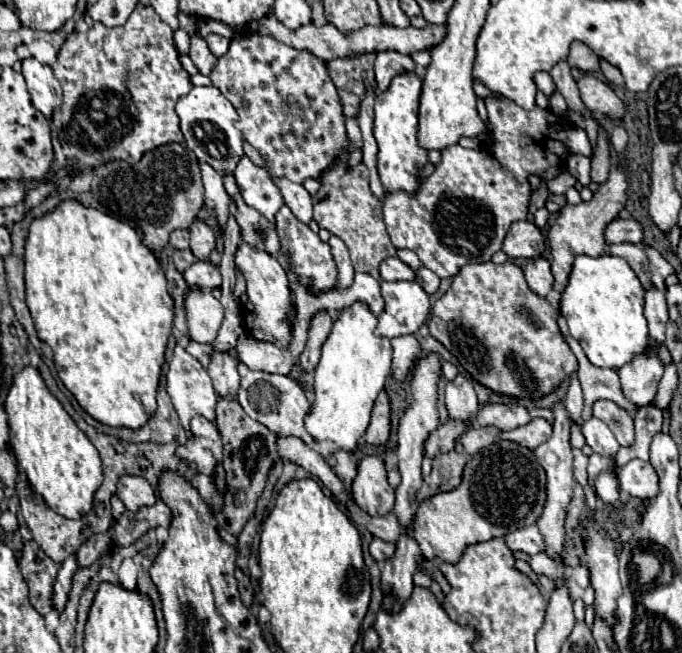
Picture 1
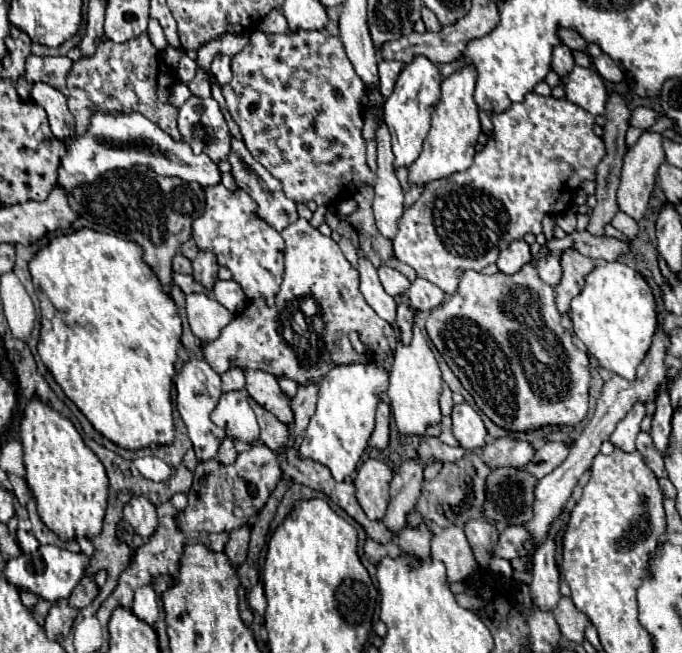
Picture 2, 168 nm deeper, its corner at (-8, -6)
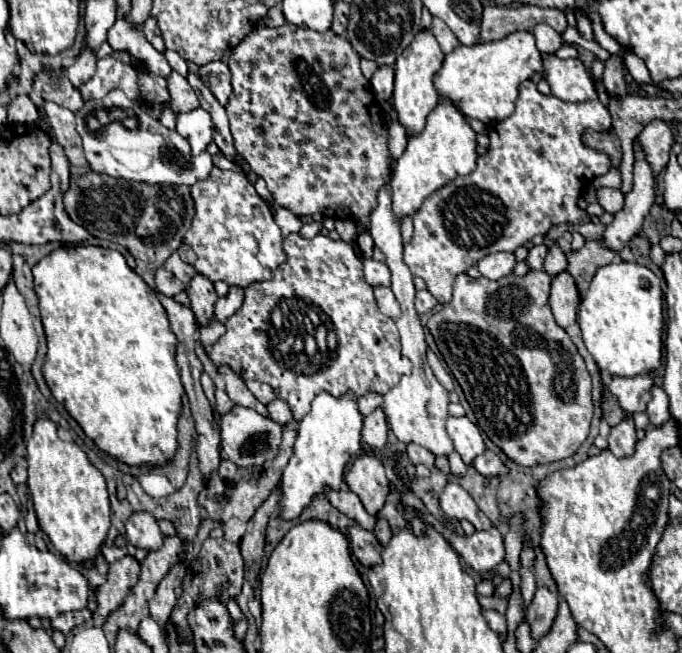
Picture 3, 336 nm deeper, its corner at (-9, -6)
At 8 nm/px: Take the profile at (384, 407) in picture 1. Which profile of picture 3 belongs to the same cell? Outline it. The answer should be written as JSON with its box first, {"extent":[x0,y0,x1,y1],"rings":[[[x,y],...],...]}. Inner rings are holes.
{"extent":[361,408,387,448],"rings":[[[381,408],[373,410],[369,416],[363,418],[363,430],[361,438],[371,448],[383,448],[387,442],[387,420]]]}

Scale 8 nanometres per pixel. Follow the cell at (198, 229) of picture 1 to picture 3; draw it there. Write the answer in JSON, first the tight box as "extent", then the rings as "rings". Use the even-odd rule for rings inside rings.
{"extent":[187,274,217,326],"rings":[[[197,274],[189,284],[187,296],[191,300],[191,310],[195,314],[197,326],[209,326],[209,322],[213,318],[213,306],[217,302],[213,282],[209,282],[205,276]]]}

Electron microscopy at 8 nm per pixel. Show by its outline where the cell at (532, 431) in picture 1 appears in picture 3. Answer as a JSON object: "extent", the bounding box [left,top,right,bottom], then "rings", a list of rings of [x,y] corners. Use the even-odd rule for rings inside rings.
{"extent":[473,450,507,476],"rings":[[[487,450],[485,454],[481,454],[479,458],[475,458],[473,468],[475,468],[479,474],[483,474],[483,476],[503,476],[503,474],[507,474],[507,468],[505,468],[505,464],[499,460],[499,456],[493,454],[493,452],[489,452],[489,450]]]}

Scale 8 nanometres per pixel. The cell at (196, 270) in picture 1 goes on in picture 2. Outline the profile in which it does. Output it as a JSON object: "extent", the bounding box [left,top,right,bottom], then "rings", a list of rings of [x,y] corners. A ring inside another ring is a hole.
{"extent":[172,274,204,294],"rings":[[[174,274],[172,276],[172,280],[186,292],[186,294],[190,294],[190,292],[204,292],[202,290],[202,286],[198,286],[198,282],[194,282],[194,276],[184,276],[184,274]]]}

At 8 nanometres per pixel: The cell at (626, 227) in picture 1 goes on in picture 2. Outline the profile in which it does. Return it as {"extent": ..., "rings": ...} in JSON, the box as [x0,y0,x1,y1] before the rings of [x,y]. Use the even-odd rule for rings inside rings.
{"extent":[548,232,630,262],"rings":[[[574,232],[562,240],[554,238],[548,242],[548,250],[554,256],[560,256],[560,252],[570,246],[574,246],[576,250],[580,250],[582,254],[586,254],[594,260],[604,260],[604,262],[618,260],[620,256],[626,256],[630,252],[630,242],[614,238],[614,236],[604,236],[604,234],[594,236],[590,232]]]}

